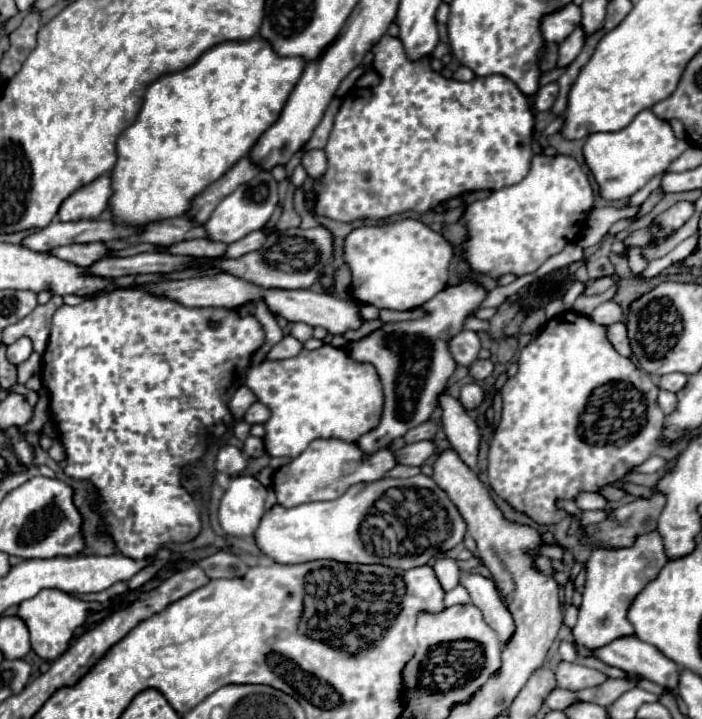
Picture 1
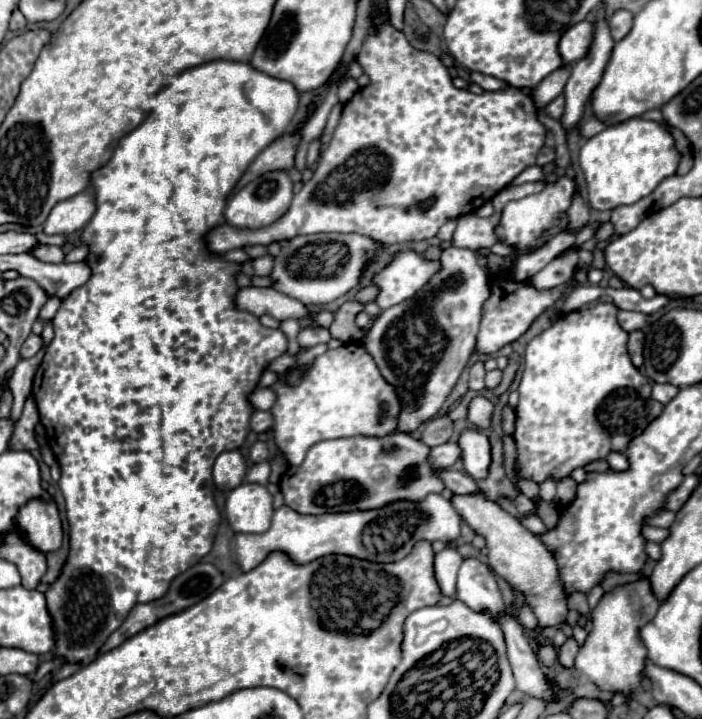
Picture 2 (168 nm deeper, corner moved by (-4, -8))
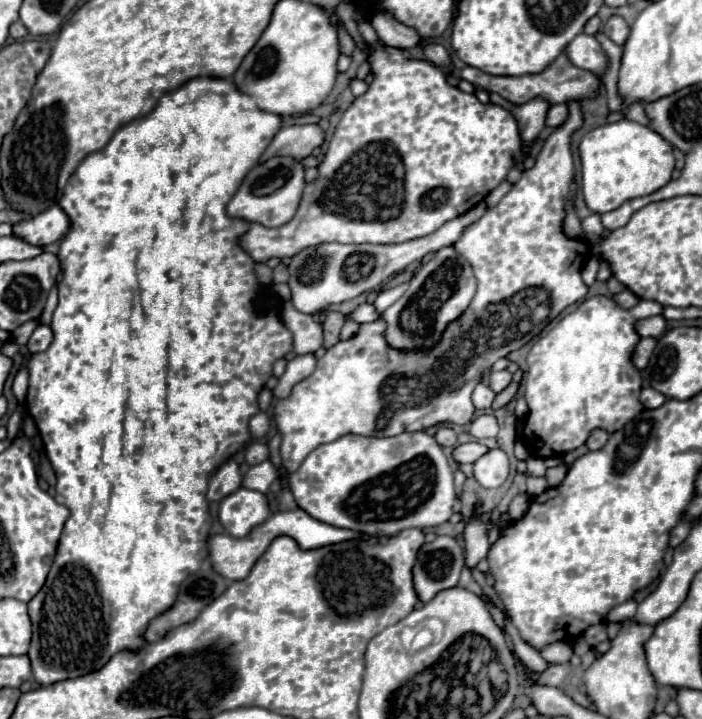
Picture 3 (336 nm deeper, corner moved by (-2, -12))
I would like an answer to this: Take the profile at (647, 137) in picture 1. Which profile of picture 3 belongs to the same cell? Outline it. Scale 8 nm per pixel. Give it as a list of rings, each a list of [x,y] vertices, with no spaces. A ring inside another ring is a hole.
[[[619,120],[589,130],[579,144],[579,152],[585,204],[597,214],[611,212],[627,200],[647,196],[663,188],[671,180],[675,168],[673,146],[649,126],[631,120]]]

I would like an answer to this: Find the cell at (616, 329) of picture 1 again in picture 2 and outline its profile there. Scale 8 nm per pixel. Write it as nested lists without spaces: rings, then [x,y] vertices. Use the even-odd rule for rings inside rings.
[[[635,330],[629,334],[629,340],[627,340],[627,350],[629,350],[629,356],[631,356],[631,362],[639,368],[643,364],[643,332],[641,330]]]

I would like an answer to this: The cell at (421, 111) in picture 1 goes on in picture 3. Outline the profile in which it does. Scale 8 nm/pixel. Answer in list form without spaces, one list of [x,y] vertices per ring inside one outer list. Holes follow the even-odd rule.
[[[371,46],[373,54],[369,56],[369,64],[371,64],[371,72],[373,72],[373,82],[369,86],[369,90],[363,96],[357,96],[355,102],[343,112],[341,122],[337,124],[337,130],[329,142],[329,150],[323,158],[323,162],[319,164],[319,178],[315,182],[309,182],[305,192],[303,192],[303,200],[301,206],[295,214],[295,218],[289,224],[283,224],[281,228],[261,228],[261,224],[251,224],[249,232],[241,238],[241,246],[245,248],[245,252],[255,260],[255,262],[267,262],[269,258],[277,256],[277,258],[291,258],[297,252],[301,252],[301,248],[315,248],[317,244],[325,244],[325,242],[339,242],[339,244],[399,244],[399,242],[407,242],[413,238],[421,238],[427,236],[431,232],[435,232],[437,228],[441,228],[445,222],[461,216],[463,212],[467,212],[469,208],[473,208],[475,204],[479,204],[481,200],[487,198],[487,194],[497,188],[501,184],[501,180],[507,176],[509,168],[515,164],[515,160],[523,160],[523,150],[521,150],[521,138],[519,138],[519,126],[513,118],[511,112],[507,112],[505,108],[497,106],[497,104],[481,104],[477,100],[475,94],[465,94],[459,88],[451,86],[445,80],[445,74],[433,66],[431,62],[425,60],[407,60],[407,62],[395,62],[389,58],[389,54],[377,46]]]

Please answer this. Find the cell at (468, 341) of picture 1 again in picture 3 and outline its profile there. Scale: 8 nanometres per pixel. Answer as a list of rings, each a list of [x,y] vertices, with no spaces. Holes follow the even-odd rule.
[[[479,382],[473,390],[473,404],[475,408],[479,410],[489,410],[491,404],[493,404],[493,398],[495,398],[495,392],[487,386],[487,382]]]

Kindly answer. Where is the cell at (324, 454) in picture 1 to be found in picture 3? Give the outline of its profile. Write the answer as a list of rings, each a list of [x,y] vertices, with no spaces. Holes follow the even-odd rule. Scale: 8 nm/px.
[[[403,432],[391,438],[367,438],[357,434],[341,436],[315,448],[299,466],[299,470],[289,476],[289,486],[297,504],[309,516],[337,528],[349,528],[353,532],[371,536],[395,536],[397,532],[413,526],[441,526],[451,518],[455,502],[453,470],[447,456],[443,454],[443,448],[427,432]]]

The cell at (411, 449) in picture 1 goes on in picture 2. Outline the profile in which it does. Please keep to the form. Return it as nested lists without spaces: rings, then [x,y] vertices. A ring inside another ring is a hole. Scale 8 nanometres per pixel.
[[[447,442],[447,444],[431,448],[431,456],[427,460],[433,468],[449,468],[457,462],[459,456],[461,456],[461,450],[457,442]]]

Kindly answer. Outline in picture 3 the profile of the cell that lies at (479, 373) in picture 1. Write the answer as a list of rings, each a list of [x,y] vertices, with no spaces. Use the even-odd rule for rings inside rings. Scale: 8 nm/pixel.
[[[499,370],[499,372],[491,372],[489,374],[489,386],[491,386],[491,390],[493,392],[501,392],[501,390],[505,390],[507,386],[509,386],[509,382],[511,382],[511,372],[509,370]]]

